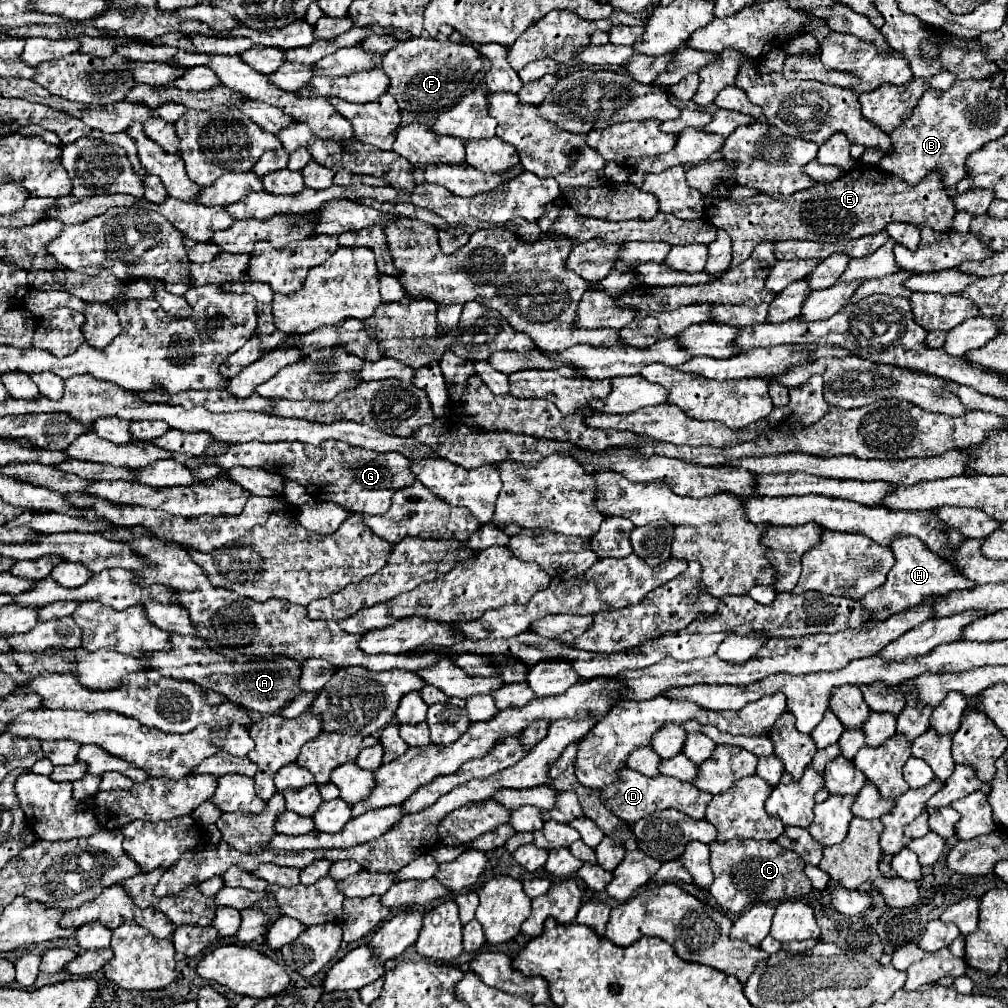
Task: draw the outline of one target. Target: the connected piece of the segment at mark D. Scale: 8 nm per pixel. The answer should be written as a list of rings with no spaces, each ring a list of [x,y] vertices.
[[[624,768],[618,774],[618,782],[614,782],[612,786],[606,786],[602,790],[602,800],[604,800],[604,806],[610,812],[614,812],[618,818],[622,818],[628,824],[634,824],[640,818],[652,814],[654,810],[664,810],[664,808],[680,810],[680,812],[688,814],[690,818],[704,818],[704,812],[706,812],[706,806],[712,800],[712,794],[702,792],[694,784],[680,782],[676,778],[670,778],[670,776],[648,778],[648,776],[638,774],[638,772],[630,770],[630,768]]]

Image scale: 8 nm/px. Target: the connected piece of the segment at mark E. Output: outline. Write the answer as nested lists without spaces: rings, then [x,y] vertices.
[[[866,164],[844,172],[842,178],[830,184],[816,184],[786,198],[770,198],[766,194],[736,202],[726,198],[716,202],[716,208],[718,214],[712,216],[710,222],[716,228],[726,230],[732,240],[730,266],[742,264],[762,240],[820,240],[836,244],[876,234],[892,220],[944,232],[952,228],[956,214],[948,190],[942,188],[942,174],[928,174],[918,186],[910,186],[908,182],[902,182],[902,178],[882,172],[880,166]]]

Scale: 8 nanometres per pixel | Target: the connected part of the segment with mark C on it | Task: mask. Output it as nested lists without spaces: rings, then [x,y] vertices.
[[[742,840],[742,842],[712,842],[710,844],[710,866],[714,872],[714,882],[710,894],[730,914],[742,914],[754,904],[780,902],[804,896],[812,890],[810,878],[804,874],[804,860],[768,840]]]

